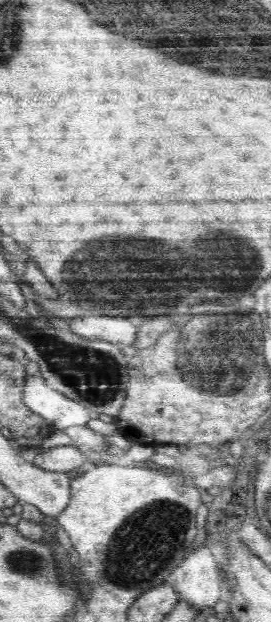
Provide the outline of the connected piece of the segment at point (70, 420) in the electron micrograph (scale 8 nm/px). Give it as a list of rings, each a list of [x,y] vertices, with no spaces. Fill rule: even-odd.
[[[27,375],[22,391],[23,403],[44,417],[56,429],[87,426],[91,413],[84,405],[47,385],[45,378]]]

